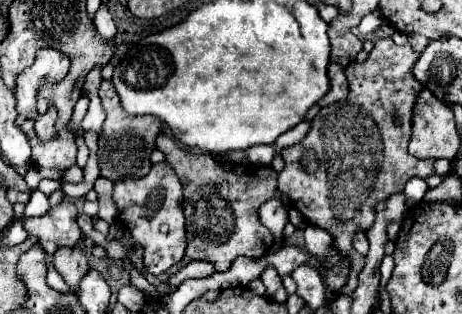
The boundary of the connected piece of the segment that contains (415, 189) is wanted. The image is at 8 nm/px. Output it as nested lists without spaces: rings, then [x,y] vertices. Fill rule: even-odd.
[[[414,177],[414,179],[410,179],[410,181],[406,183],[406,189],[404,189],[404,195],[406,195],[406,199],[408,199],[408,201],[414,201],[414,203],[420,203],[420,201],[424,199],[426,191],[428,191],[428,185],[426,185],[426,181],[422,181],[422,179]]]

